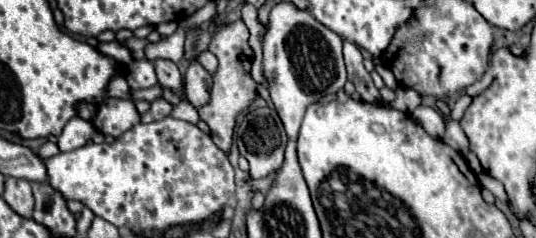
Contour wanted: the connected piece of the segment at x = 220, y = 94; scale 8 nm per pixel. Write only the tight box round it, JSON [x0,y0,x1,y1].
[199,19,257,153]

